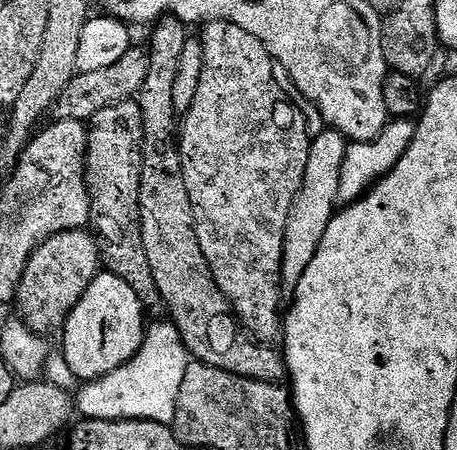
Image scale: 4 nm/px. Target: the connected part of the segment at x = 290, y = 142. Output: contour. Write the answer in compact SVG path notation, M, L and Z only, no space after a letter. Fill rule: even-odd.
M207 23L203 31L204 73L196 101L185 112L180 127L184 185L188 185L188 197L192 197L196 237L200 237L200 249L204 249L216 285L220 285L243 328L259 343L274 345L284 335L282 258L290 215L308 169L310 124L304 111L302 115L301 109L294 107L291 96L276 81L274 60L252 33L244 33L240 25L231 23Z

